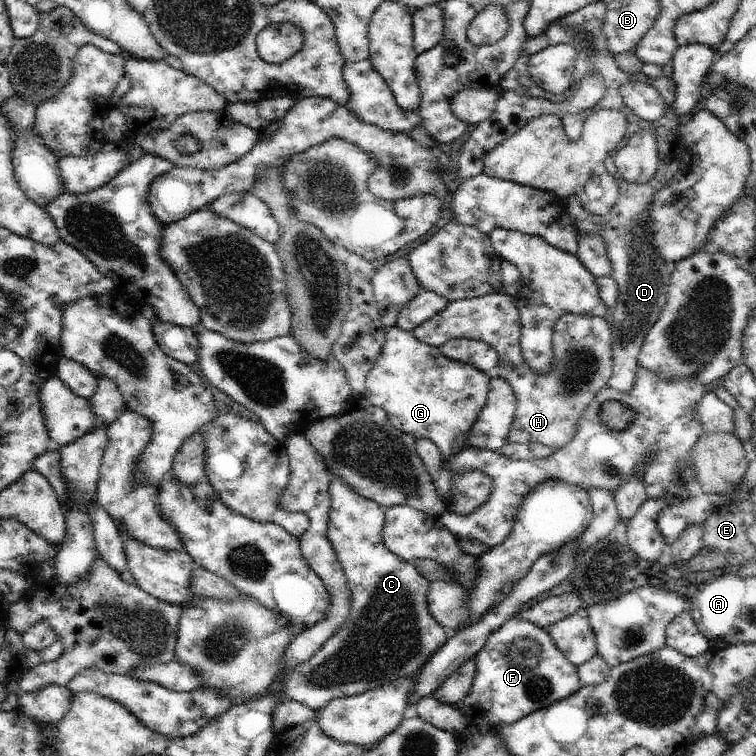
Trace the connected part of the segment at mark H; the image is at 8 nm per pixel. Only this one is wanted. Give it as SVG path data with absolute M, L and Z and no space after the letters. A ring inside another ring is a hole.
M505 292L450 301L444 310L418 326L412 335L419 342L438 349L450 340L462 338L483 341L492 346L499 355L499 362L491 375L506 380L517 401L508 442L520 445L537 443L552 447L556 452L575 438L580 418L612 377L611 323L604 317L586 314L562 316L551 334L553 365L548 373L536 373L522 357L522 324L515 302L516 298Z

